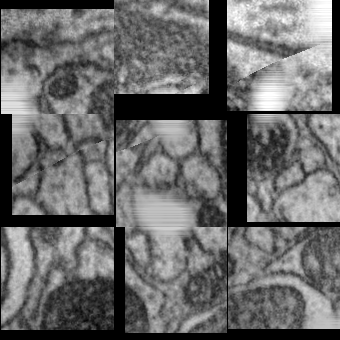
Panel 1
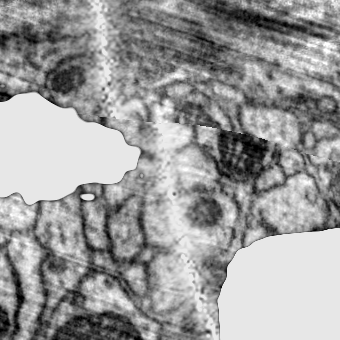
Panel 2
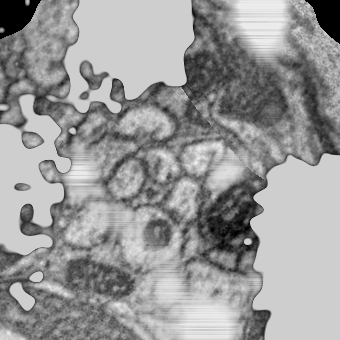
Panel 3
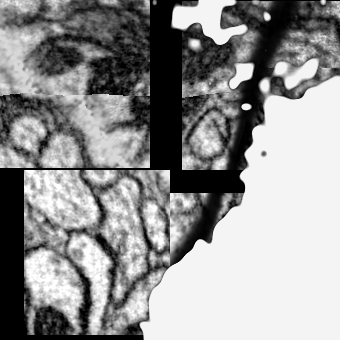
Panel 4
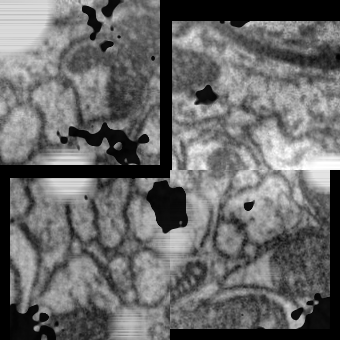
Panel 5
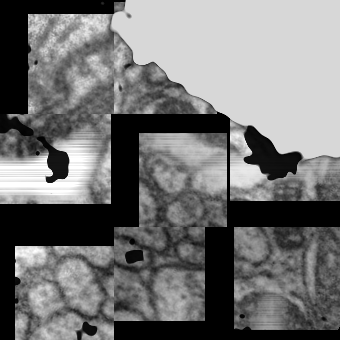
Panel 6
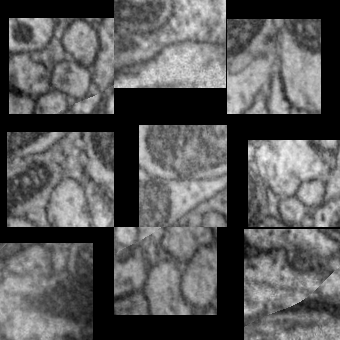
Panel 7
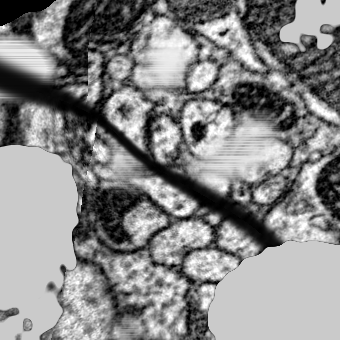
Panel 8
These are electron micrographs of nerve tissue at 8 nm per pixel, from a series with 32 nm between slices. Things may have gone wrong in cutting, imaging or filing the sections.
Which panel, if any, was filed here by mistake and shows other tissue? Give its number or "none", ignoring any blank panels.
none

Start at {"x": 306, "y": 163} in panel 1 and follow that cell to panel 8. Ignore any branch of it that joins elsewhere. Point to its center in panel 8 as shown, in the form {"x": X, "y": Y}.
{"x": 118, "y": 69}

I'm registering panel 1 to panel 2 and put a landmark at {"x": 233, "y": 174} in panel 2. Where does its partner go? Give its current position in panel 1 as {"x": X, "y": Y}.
{"x": 255, "y": 172}

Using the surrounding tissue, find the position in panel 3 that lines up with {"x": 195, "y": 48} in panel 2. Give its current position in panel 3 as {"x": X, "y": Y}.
{"x": 271, "y": 125}

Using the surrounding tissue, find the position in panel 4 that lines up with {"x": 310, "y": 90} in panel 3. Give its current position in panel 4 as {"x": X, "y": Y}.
{"x": 236, "y": 13}

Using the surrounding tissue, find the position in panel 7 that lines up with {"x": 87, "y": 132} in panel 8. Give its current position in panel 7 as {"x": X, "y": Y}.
{"x": 326, "y": 250}

